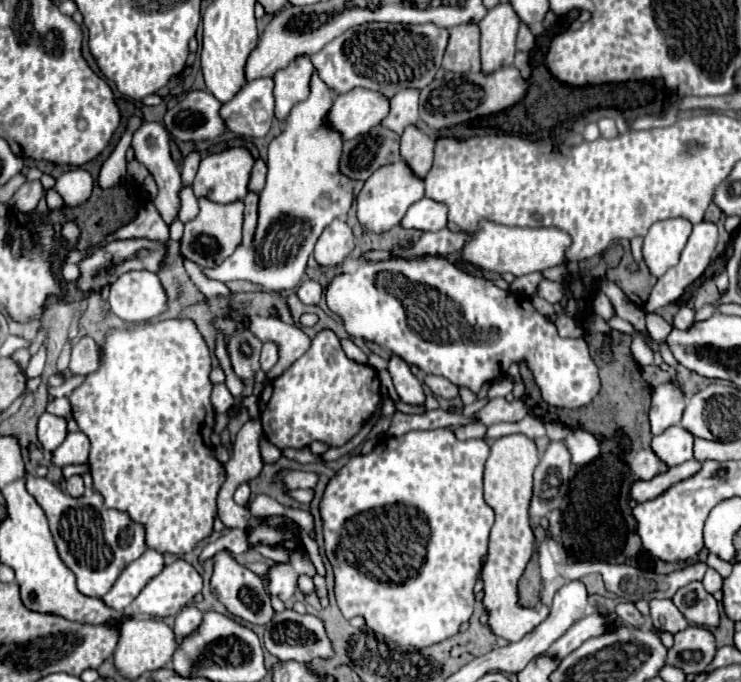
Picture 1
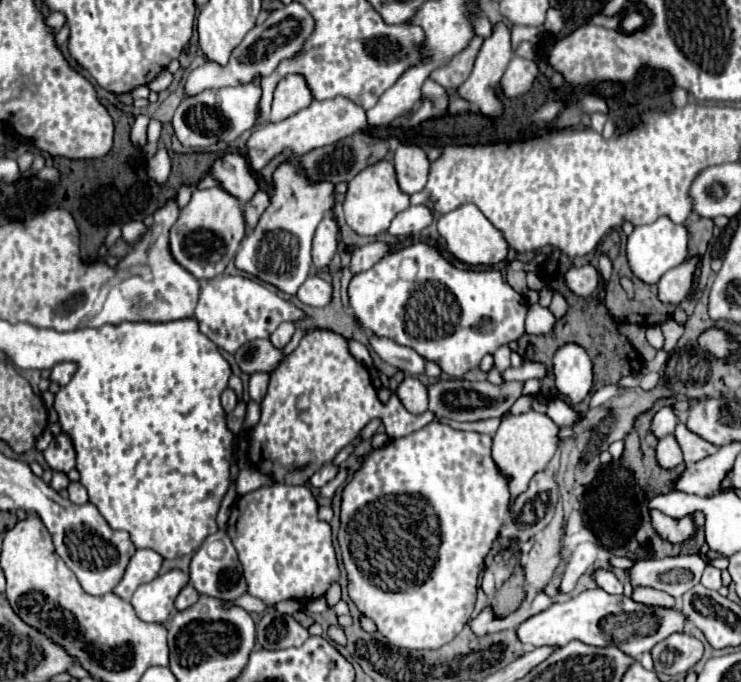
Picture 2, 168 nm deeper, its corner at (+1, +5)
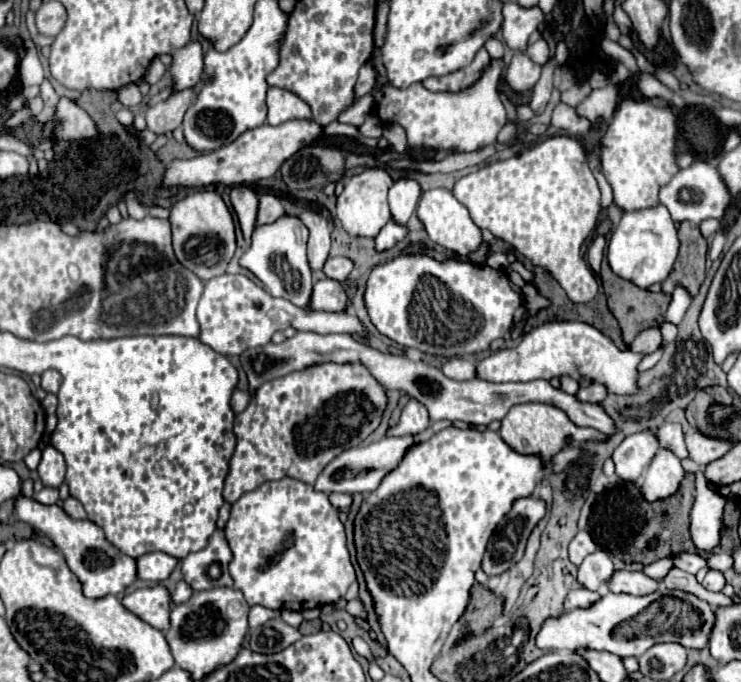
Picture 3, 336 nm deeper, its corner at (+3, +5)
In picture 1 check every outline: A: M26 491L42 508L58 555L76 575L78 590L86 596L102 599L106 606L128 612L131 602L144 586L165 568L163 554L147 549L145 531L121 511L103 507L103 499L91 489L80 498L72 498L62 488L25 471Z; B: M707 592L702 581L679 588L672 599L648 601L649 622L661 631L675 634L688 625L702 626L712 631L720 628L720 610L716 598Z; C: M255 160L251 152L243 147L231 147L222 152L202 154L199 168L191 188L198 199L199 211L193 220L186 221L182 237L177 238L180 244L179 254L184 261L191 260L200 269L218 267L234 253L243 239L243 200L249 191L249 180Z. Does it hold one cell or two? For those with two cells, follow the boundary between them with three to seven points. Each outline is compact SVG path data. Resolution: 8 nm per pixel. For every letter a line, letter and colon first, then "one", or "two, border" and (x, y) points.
A: two, border (146, 548), (119, 574), (102, 598)
B: two, border (672, 599), (677, 609), (690, 623)
C: two, border (198, 199), (204, 196), (221, 203), (236, 200), (242, 201)

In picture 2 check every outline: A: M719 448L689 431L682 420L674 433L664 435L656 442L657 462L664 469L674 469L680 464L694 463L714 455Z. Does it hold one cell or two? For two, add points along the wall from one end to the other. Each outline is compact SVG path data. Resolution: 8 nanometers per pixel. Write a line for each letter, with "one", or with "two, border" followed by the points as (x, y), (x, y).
A: two, border (674, 433), (676, 443), (682, 451), (684, 463)

